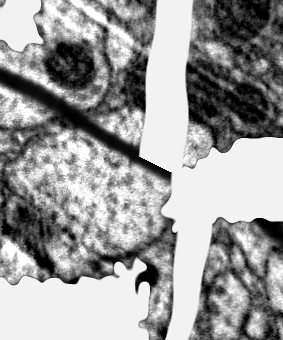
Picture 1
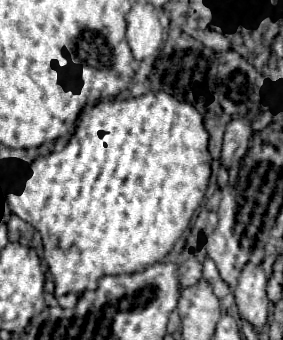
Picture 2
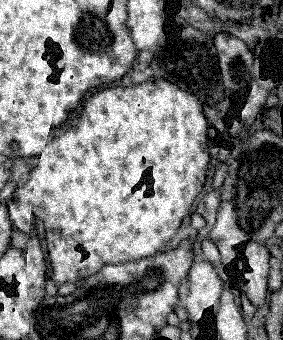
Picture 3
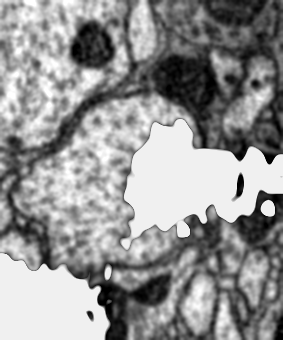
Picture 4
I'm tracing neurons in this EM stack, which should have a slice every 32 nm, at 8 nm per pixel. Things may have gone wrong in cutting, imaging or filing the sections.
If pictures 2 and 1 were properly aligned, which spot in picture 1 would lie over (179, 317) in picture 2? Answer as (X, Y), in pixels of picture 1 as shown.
(206, 302)

